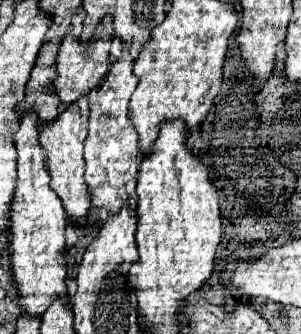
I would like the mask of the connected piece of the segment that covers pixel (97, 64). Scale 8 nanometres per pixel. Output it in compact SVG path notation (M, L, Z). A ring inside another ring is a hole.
M105 19L103 23L99 23L99 35L95 41L87 43L87 47L83 47L75 39L63 39L63 43L59 47L59 55L57 55L57 77L51 83L53 91L61 99L63 107L69 107L79 97L83 97L89 91L93 91L95 87L99 87L99 83L103 81L103 77L109 71L109 39L111 39L111 19Z

